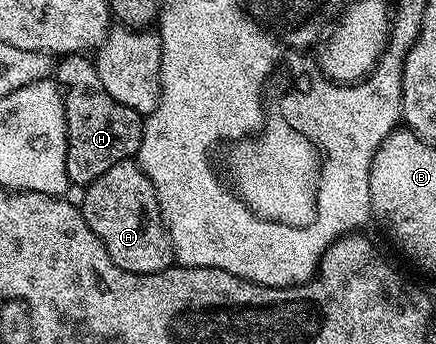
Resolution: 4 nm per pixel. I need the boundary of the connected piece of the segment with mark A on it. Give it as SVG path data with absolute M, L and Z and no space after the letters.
M135 158L110 165L102 177L87 184L83 191L82 210L86 225L90 225L92 232L102 241L114 265L139 275L156 275L173 266L172 246L160 219L154 185Z

